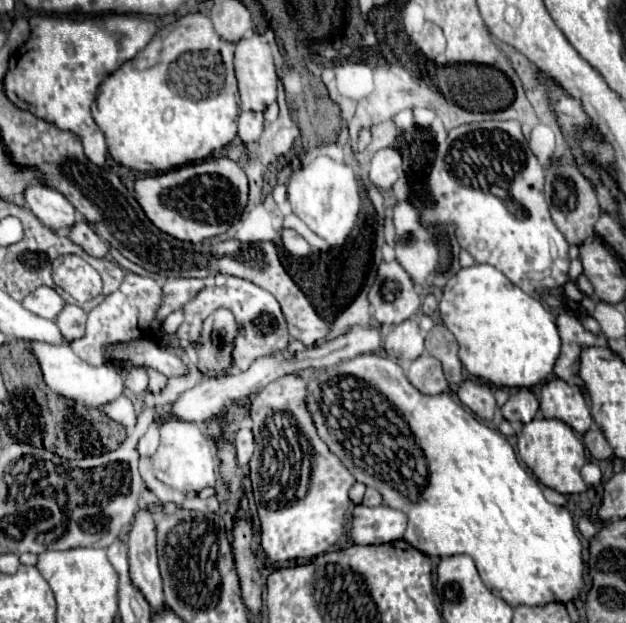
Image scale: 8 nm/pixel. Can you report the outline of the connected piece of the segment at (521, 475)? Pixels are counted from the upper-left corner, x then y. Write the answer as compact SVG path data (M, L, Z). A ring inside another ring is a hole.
M364 353L364 355L358 355L356 359L348 359L344 363L330 367L330 369L320 369L314 375L310 375L306 403L308 403L308 411L312 415L312 421L316 425L320 439L324 439L324 443L328 445L328 449L334 455L338 455L338 459L344 463L344 467L348 467L348 471L354 475L354 479L364 483L366 487L374 487L376 491L380 491L384 505L388 505L392 509L400 509L408 515L408 527L404 533L404 541L408 541L412 547L420 549L422 553L426 553L430 557L450 557L450 555L460 555L460 553L470 555L474 559L478 571L480 571L480 577L484 579L484 585L494 595L502 597L512 607L516 607L516 605L528 605L528 607L546 605L550 601L568 603L568 601L574 601L578 597L578 593L584 585L584 581L582 581L584 561L582 561L580 537L576 533L576 527L574 527L570 513L564 507L548 503L542 495L538 481L518 463L514 447L502 437L502 433L494 427L480 423L472 413L462 409L462 405L456 403L450 393L422 395L408 381L408 377L404 375L402 367L396 361L382 357L378 353Z

